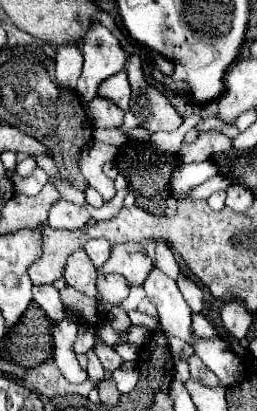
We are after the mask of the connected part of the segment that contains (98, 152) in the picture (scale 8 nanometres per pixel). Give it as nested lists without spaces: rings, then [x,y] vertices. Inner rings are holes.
[[[92,140],[86,144],[86,148],[80,152],[80,172],[88,180],[92,188],[96,188],[106,202],[110,202],[116,196],[114,182],[102,172],[102,166],[106,162],[112,162],[116,156],[116,148]]]

